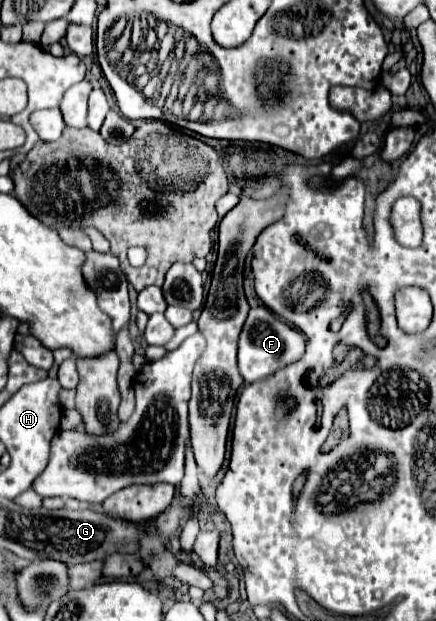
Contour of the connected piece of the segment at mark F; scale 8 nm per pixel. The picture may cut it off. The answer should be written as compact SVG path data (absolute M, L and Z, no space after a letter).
M264 305L252 307L250 313L248 313L248 319L242 327L240 341L238 341L238 369L240 369L240 375L244 377L246 383L262 379L262 377L274 373L276 369L298 361L300 355L304 353L304 345L306 345L306 339L304 339L304 333L300 329L296 329L294 325L284 323L280 317L276 317Z

